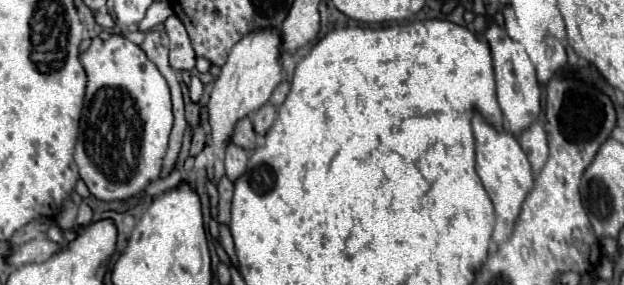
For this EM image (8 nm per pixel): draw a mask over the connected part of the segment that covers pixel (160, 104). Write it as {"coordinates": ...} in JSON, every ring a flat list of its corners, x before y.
{"coordinates":[[112,35,108,41,102,41,100,37,92,39,90,49,80,55,80,61,88,75,78,143,74,151,74,161,80,169,80,177,84,179,90,193,102,201,134,197,144,187,148,187,150,181,158,179,162,159,168,149,168,135,174,123,168,83,156,69,156,65,144,55,144,51,138,45,130,43,126,37]]}

